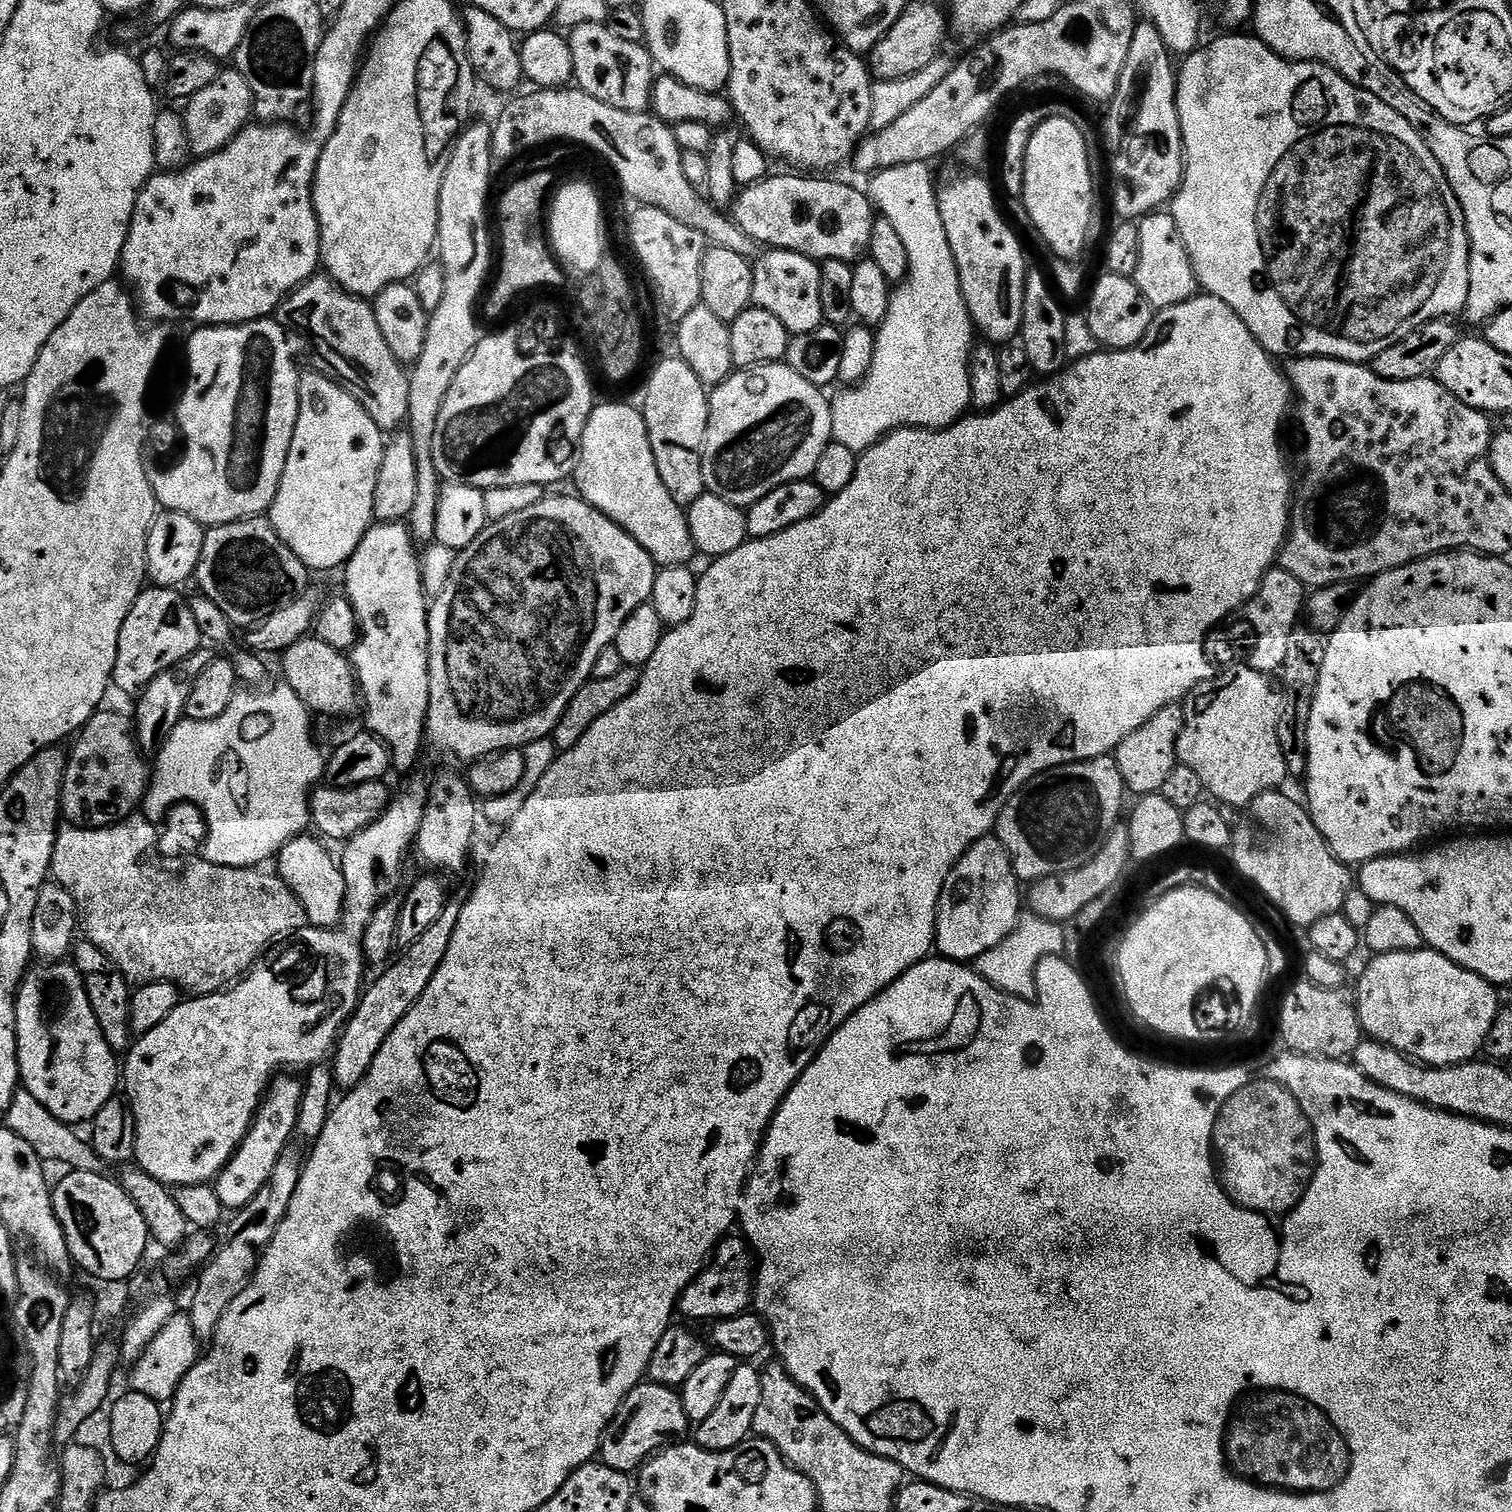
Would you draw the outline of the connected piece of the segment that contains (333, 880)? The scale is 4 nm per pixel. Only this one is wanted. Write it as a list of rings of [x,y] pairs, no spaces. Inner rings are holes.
[[[308,835],[295,836],[290,843],[285,844],[275,857],[275,871],[280,881],[296,895],[298,902],[306,910],[308,924],[313,928],[326,928],[335,925],[340,919],[344,906],[344,876],[340,873],[337,857],[332,857],[315,835]]]

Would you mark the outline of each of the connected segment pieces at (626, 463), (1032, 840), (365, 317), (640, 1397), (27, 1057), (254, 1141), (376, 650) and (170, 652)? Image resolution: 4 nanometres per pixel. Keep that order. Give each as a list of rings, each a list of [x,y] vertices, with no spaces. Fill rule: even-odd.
[[[600,403],[593,407],[574,461],[575,480],[575,491],[579,499],[587,502],[591,508],[597,508],[602,515],[610,518],[622,530],[626,530],[626,534],[630,534],[630,538],[634,538],[634,542],[638,542],[638,546],[642,546],[642,550],[650,554],[656,565],[687,565],[688,559],[697,555],[694,540],[690,538],[687,511],[681,508],[678,502],[674,502],[674,498],[670,498],[670,490],[662,486],[662,477],[658,474],[658,466],[654,462],[654,450],[650,450],[650,434],[646,430],[644,414],[639,407]]]
[[[1111,755],[1080,760],[1077,764],[1061,764],[1059,768],[1041,772],[1030,783],[1019,788],[1008,805],[1001,810],[994,829],[1012,860],[1017,880],[1035,882],[1047,876],[1057,876],[1060,872],[1078,870],[1090,862],[1121,819],[1124,796],[1126,797],[1126,789],[1122,774],[1118,774],[1118,766]]]
[[[317,274],[300,288],[296,288],[287,300],[274,313],[276,323],[296,327],[296,332],[316,351],[320,361],[314,364],[315,371],[325,375],[336,384],[341,384],[374,418],[376,425],[385,434],[396,434],[405,427],[410,410],[410,382],[405,365],[390,354],[390,346],[386,346],[386,338],[382,338],[382,330],[378,327],[375,307],[367,299],[352,296],[345,288],[335,284],[327,274]]]
[[[642,1382],[628,1392],[628,1397],[620,1403],[614,1418],[606,1426],[598,1456],[606,1466],[610,1466],[610,1470],[632,1474],[644,1465],[649,1456],[656,1455],[673,1442],[683,1441],[687,1432],[689,1435],[690,1422],[679,1391],[661,1384]]]
[[[72,962],[37,963],[35,966],[29,967],[28,973],[24,975],[23,982],[20,983],[16,998],[16,1009],[18,1010],[18,1066],[20,1067],[20,1082],[23,1091],[34,1094],[34,1098],[38,1098],[38,1102],[42,1102],[42,1106],[46,1106],[46,1110],[50,1110],[50,1114],[54,1114],[54,1118],[58,1118],[63,1124],[69,1126],[87,1125],[96,1117],[98,1110],[102,1110],[102,1106],[106,1106],[106,1102],[110,1102],[113,1096],[117,1095],[122,1076],[118,1071],[117,1053],[113,1052],[112,1047],[106,1042],[106,1038],[98,1026],[98,1018],[94,1018],[94,1009],[90,1006],[90,998],[86,998],[84,976]]]
[[[280,1074],[273,1079],[272,1083],[269,1084],[267,1092],[264,1094],[264,1099],[260,1102],[260,1108],[256,1112],[256,1117],[252,1120],[252,1125],[250,1126],[250,1130],[246,1135],[244,1135],[244,1141],[240,1143],[240,1145],[237,1146],[235,1154],[230,1158],[230,1162],[225,1165],[222,1171],[220,1171],[220,1175],[216,1177],[214,1181],[214,1189],[216,1191],[216,1195],[221,1200],[221,1206],[224,1210],[239,1210],[241,1208],[244,1208],[246,1206],[246,1202],[250,1202],[250,1198],[254,1198],[254,1194],[258,1194],[258,1190],[262,1190],[262,1186],[266,1186],[266,1178],[270,1178],[271,1171],[274,1170],[274,1165],[277,1164],[278,1158],[283,1154],[284,1149],[289,1147],[290,1141],[288,1139],[293,1139],[295,1130],[296,1130],[296,1122],[298,1120],[299,1116],[299,1104],[300,1099],[303,1096],[303,1088],[304,1085],[301,1083],[301,1081],[298,1079],[295,1080],[295,1075],[292,1074]]]
[[[376,522],[369,528],[362,538],[358,550],[349,558],[344,572],[344,588],[352,609],[356,615],[356,626],[359,635],[356,637],[356,644],[350,649],[350,659],[352,670],[356,674],[358,691],[362,697],[362,713],[364,712],[363,727],[377,736],[383,744],[388,747],[388,752],[392,755],[392,768],[395,771],[408,772],[420,760],[420,751],[426,748],[426,733],[424,724],[428,721],[428,707],[430,706],[430,674],[428,673],[428,609],[429,601],[424,594],[422,578],[420,577],[420,556],[418,555],[417,545],[414,543],[408,525],[404,522]]]
[[[155,586],[145,587],[141,592],[118,638],[118,658],[112,671],[115,687],[139,694],[154,678],[158,678],[158,674],[162,674],[162,670],[170,670],[170,666],[182,662],[182,658],[194,654],[194,650],[202,646],[198,622],[194,622],[194,614],[190,614],[188,600],[182,593],[175,588]]]

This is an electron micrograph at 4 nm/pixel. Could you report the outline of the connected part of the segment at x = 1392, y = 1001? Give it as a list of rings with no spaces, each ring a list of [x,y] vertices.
[[[1425,946],[1416,952],[1395,952],[1373,955],[1364,968],[1360,981],[1354,987],[1356,1009],[1360,1027],[1365,1037],[1388,1044],[1413,1060],[1434,1068],[1448,1068],[1452,1064],[1467,1064],[1470,1054],[1483,1049],[1486,1034],[1494,1026],[1494,1018],[1500,1013],[1502,1001],[1497,985],[1486,978],[1458,966],[1441,952],[1433,952]]]

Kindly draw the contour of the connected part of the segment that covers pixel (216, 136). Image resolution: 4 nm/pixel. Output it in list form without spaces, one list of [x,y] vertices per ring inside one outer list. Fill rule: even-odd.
[[[235,70],[221,71],[220,79],[215,80],[206,90],[198,90],[198,94],[186,101],[183,109],[185,132],[188,135],[188,146],[191,155],[196,158],[212,156],[222,150],[238,133],[247,128],[254,116],[254,101],[252,91],[242,78],[242,74]]]

